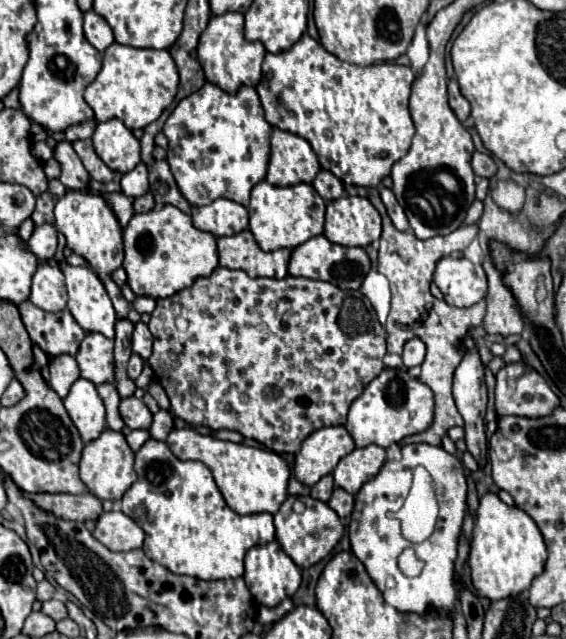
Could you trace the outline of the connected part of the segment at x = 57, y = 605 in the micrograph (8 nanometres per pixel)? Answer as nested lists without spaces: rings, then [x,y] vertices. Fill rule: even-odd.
[[[48,600],[48,602],[44,602],[42,604],[42,612],[46,614],[46,616],[50,616],[52,620],[64,620],[68,614],[66,614],[66,606],[64,606],[64,602],[60,602],[60,600]]]

